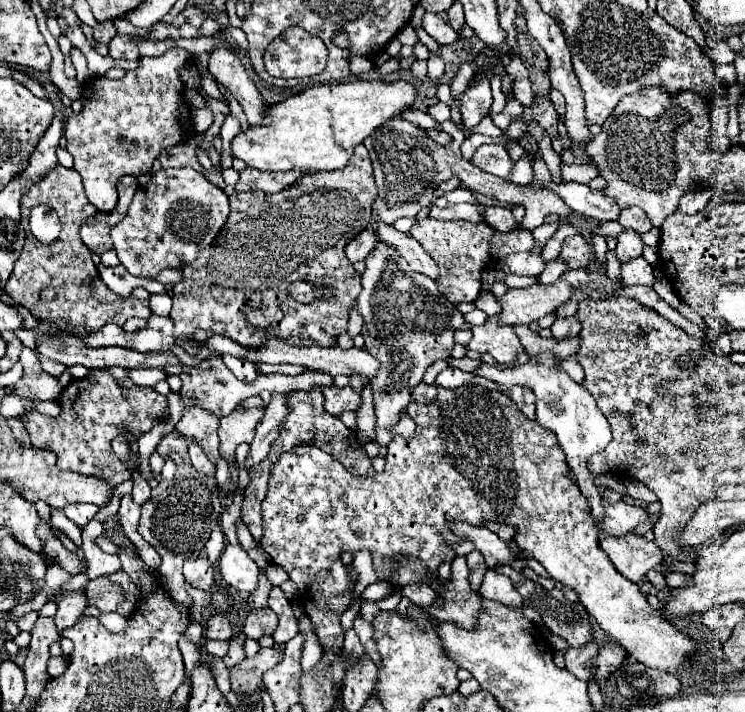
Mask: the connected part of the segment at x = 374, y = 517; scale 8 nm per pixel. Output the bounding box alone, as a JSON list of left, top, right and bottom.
[259,385,697,675]

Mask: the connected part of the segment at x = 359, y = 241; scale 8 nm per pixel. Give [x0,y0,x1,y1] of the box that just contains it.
[345,229,377,263]

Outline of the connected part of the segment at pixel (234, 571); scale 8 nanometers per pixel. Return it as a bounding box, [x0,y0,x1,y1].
[219,545,259,593]

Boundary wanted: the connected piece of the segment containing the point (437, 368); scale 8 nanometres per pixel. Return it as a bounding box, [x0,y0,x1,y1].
[422,360,451,385]

